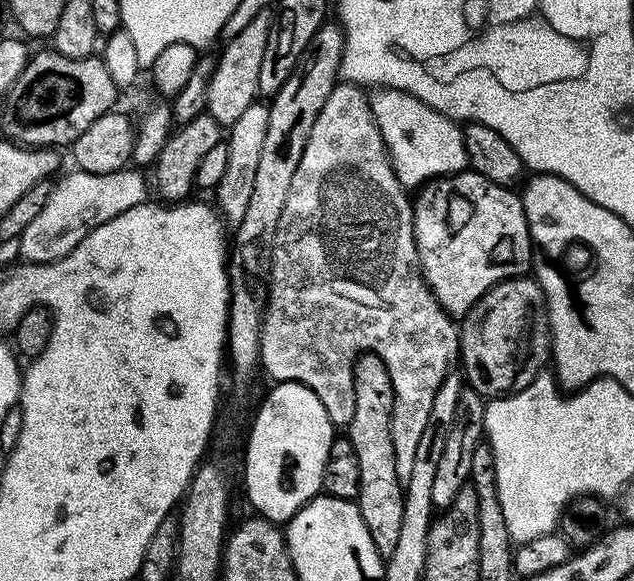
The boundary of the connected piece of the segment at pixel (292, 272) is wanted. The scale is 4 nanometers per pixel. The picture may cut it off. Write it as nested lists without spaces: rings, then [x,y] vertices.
[[[350,83],[336,84],[335,90],[329,95],[329,99],[325,99],[325,107],[321,107],[321,115],[317,115],[317,123],[313,123],[313,131],[309,131],[309,139],[305,143],[305,151],[301,155],[301,163],[297,163],[297,172],[293,175],[293,183],[289,186],[289,195],[285,198],[285,211],[281,211],[281,223],[279,224],[279,244],[275,251],[275,263],[271,272],[271,287],[267,295],[267,313],[263,317],[263,334],[261,335],[261,362],[262,372],[268,373],[272,378],[272,382],[296,381],[305,387],[309,387],[309,391],[313,391],[313,395],[317,395],[317,399],[321,399],[321,403],[325,407],[325,411],[329,415],[331,424],[336,427],[346,427],[353,419],[353,367],[356,361],[364,353],[376,353],[385,363],[385,367],[389,367],[389,379],[393,379],[393,391],[395,392],[395,410],[393,411],[393,419],[391,420],[391,434],[393,435],[393,451],[397,459],[397,475],[401,479],[405,479],[409,475],[409,471],[413,467],[413,458],[417,452],[417,439],[421,439],[421,431],[425,431],[425,423],[429,423],[429,410],[433,408],[433,395],[437,395],[437,387],[441,387],[441,383],[447,378],[448,373],[452,372],[453,366],[456,364],[459,352],[459,336],[460,330],[457,328],[456,322],[443,308],[439,306],[439,300],[431,294],[431,289],[427,285],[427,280],[423,277],[423,269],[419,265],[419,251],[415,242],[415,215],[413,212],[413,201],[409,196],[408,190],[404,189],[402,183],[397,179],[395,168],[391,166],[391,157],[387,154],[385,143],[381,139],[381,131],[377,127],[377,123],[373,119],[373,111],[368,94],[364,92],[360,86]]]

